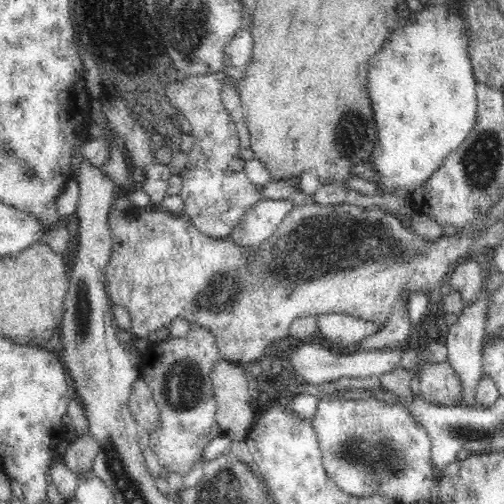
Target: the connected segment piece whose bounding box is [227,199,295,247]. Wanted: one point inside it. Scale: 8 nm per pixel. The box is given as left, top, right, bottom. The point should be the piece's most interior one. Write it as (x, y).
(261, 221)

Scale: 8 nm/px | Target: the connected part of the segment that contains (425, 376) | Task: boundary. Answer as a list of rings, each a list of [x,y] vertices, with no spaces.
[[[444,362],[421,364],[418,394],[432,405],[460,406],[463,390],[452,365]]]

